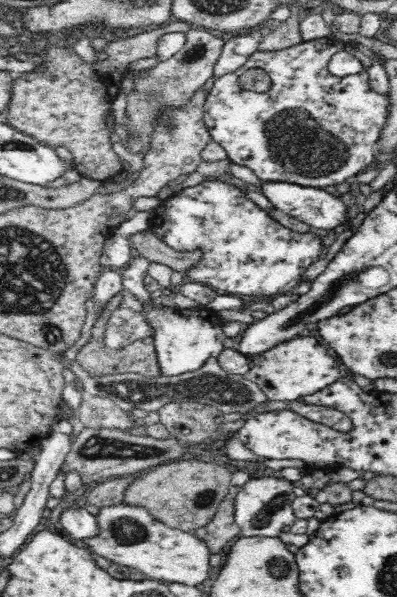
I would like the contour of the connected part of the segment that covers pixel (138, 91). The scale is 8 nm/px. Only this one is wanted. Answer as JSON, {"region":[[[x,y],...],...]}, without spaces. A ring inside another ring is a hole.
{"region":[[[205,28],[202,29],[189,29],[187,32],[185,32],[185,44],[182,46],[181,50],[179,52],[176,52],[168,61],[165,62],[159,62],[154,67],[151,67],[150,69],[145,69],[139,72],[131,71],[126,76],[126,78],[131,82],[132,89],[131,92],[126,96],[126,117],[123,121],[123,124],[121,126],[123,136],[121,137],[121,142],[126,147],[127,151],[131,152],[139,152],[139,150],[143,150],[143,153],[149,148],[149,140],[150,140],[150,133],[154,130],[153,124],[155,124],[155,118],[159,116],[159,112],[161,110],[165,110],[167,106],[183,106],[189,98],[191,98],[191,94],[193,94],[196,90],[199,90],[214,75],[214,68],[217,64],[217,59],[221,56],[223,47],[225,46],[225,43],[221,38],[217,38],[213,35],[211,35],[209,32],[206,31]]]}

